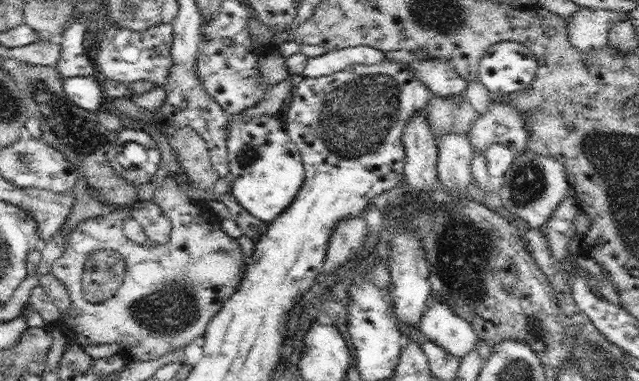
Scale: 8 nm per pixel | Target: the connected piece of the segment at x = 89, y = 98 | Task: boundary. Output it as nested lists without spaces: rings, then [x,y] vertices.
[[[92,75],[64,78],[63,91],[74,105],[89,111],[97,112],[107,100],[104,86]]]

